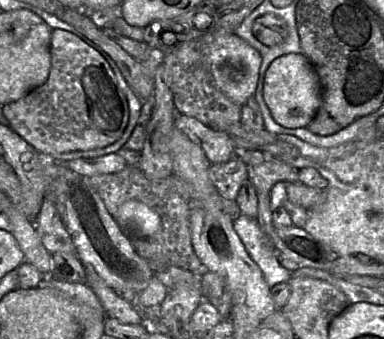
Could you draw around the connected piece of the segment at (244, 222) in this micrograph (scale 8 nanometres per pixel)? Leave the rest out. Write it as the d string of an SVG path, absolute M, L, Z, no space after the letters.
M242 215L237 217L233 225L250 258L262 272L268 287L271 289L277 283L289 283L292 272L281 265L278 260L279 252L268 243L259 224Z

